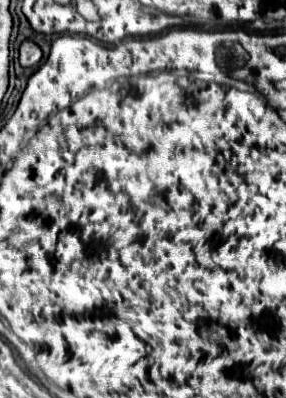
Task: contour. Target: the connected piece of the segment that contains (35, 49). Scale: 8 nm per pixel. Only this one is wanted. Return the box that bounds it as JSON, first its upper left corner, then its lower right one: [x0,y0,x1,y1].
[19,40,43,68]

